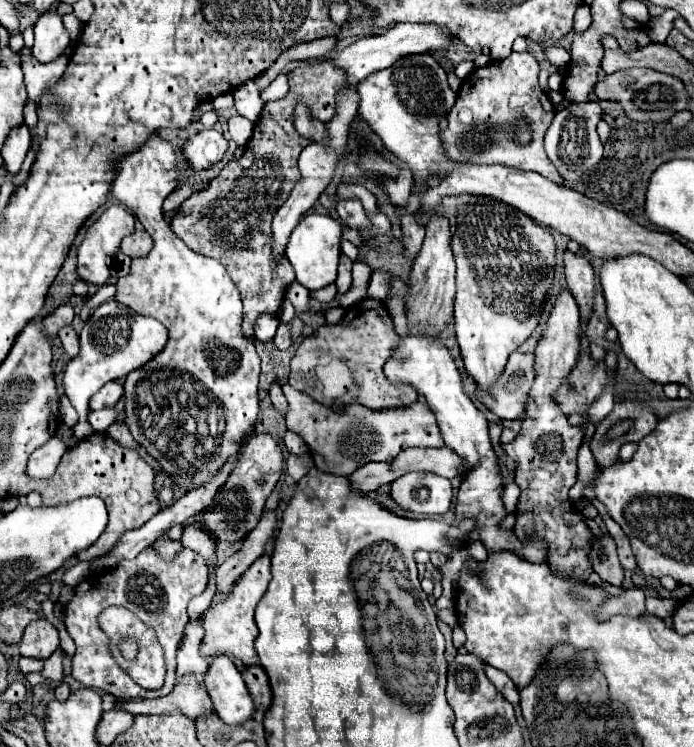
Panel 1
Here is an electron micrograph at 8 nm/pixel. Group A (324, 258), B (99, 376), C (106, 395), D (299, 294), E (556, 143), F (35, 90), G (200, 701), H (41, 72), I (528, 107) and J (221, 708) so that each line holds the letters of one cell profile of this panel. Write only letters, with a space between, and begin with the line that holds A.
A
B
C
D
E
F H
G
I
J

